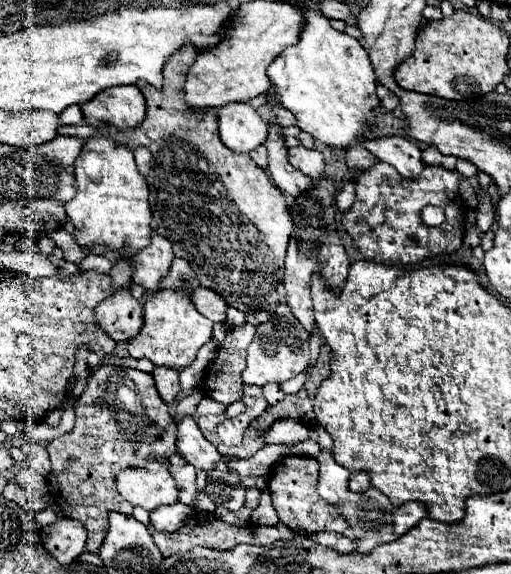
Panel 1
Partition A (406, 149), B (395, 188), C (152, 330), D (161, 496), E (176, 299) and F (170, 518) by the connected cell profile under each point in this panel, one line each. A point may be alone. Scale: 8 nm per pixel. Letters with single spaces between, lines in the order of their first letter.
A
B
C E
D
F

